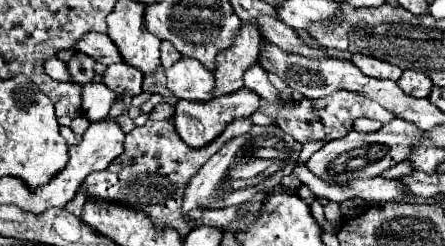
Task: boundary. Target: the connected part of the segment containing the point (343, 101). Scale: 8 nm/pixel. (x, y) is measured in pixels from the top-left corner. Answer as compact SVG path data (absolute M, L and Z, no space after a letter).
M334 94L334 98L300 100L300 102L294 102L292 106L284 106L278 114L278 126L304 144L310 140L342 138L344 134L348 134L352 130L352 120L356 120L360 116L370 116L374 120L380 120L382 124L386 124L394 118L394 114L390 110L384 110L380 104L376 104L372 100L354 98L352 94Z

